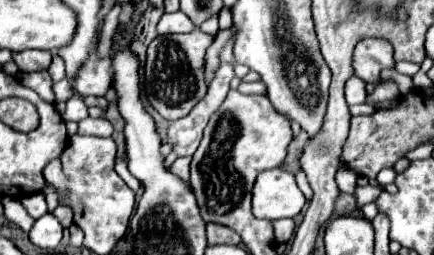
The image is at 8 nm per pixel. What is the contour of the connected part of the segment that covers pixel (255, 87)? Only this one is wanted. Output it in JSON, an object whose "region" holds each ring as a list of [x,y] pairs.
{"region":[[[240,82],[238,92],[242,94],[266,94],[266,86],[262,82]]]}

